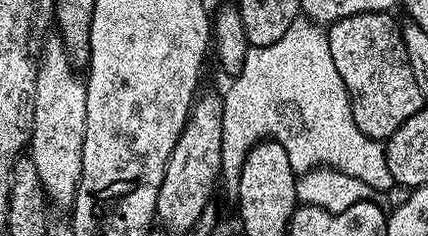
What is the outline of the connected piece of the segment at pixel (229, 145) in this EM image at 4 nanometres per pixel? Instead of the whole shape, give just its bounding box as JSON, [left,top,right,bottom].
[221,18,393,194]

